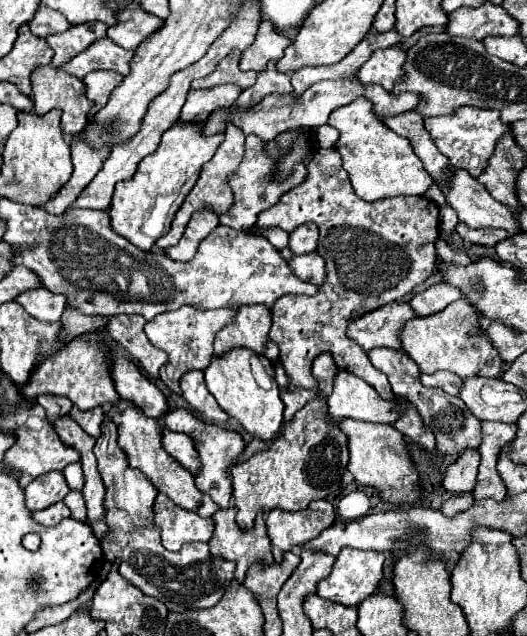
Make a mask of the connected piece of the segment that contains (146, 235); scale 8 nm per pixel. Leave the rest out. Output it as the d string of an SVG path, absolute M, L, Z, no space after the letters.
M174 123L162 137L160 147L140 161L134 177L116 183L110 207L112 229L142 251L150 251L154 241L168 233L170 223L182 201L194 187L202 165L216 153L222 141L224 133L200 135L200 123Z

